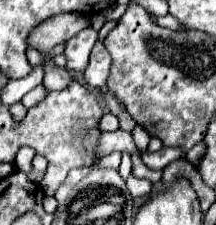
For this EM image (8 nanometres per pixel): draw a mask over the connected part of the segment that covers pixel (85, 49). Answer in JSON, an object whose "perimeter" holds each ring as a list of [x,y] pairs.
{"perimeter":[[[84,28],[76,36],[64,42],[64,56],[66,56],[66,68],[74,72],[84,72],[88,66],[88,56],[98,40],[98,32],[94,28]]]}

